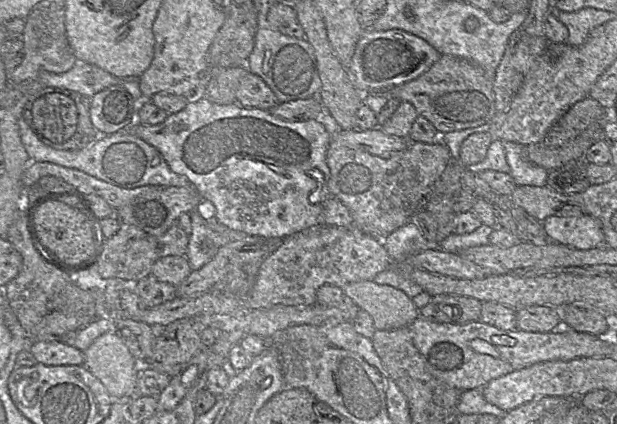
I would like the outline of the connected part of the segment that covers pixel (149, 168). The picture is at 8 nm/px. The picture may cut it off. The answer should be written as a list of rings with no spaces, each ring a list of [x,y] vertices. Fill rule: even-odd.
[[[23,117],[18,119],[22,144],[31,162],[49,162],[83,171],[107,183],[124,189],[144,186],[193,187],[187,177],[171,170],[157,148],[131,134],[130,127],[116,133],[100,136],[91,145],[81,150],[56,150],[42,143],[30,129]]]

